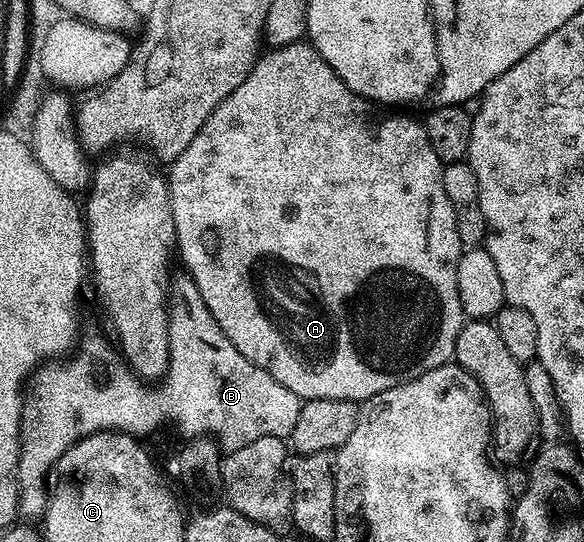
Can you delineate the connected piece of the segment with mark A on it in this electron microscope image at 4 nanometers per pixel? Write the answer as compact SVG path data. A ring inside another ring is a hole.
M297 42L282 45L280 48L265 51L257 59L250 74L242 82L242 86L238 86L238 90L234 90L234 94L227 96L214 110L214 114L210 114L210 118L206 118L202 130L198 130L198 134L194 134L194 142L190 142L190 146L186 146L186 150L182 150L182 154L178 154L178 158L171 161L169 168L172 169L167 169L166 179L170 194L170 210L174 214L176 248L178 249L178 260L184 263L183 271L192 277L194 286L198 286L198 294L202 294L202 302L206 302L206 310L210 310L210 314L214 314L214 322L218 322L218 326L222 326L222 334L226 334L226 338L230 338L230 342L234 342L234 346L238 346L238 354L250 358L250 362L254 362L254 366L266 370L266 374L270 374L270 378L282 382L282 386L286 386L286 390L294 390L294 394L300 397L301 401L354 400L366 402L371 396L377 396L394 386L418 378L438 366L449 363L455 357L458 334L466 322L466 317L462 310L462 302L458 298L458 262L460 261L462 245L458 238L454 206L450 206L450 198L446 198L446 186L442 186L444 165L440 163L438 154L434 154L434 146L430 146L430 138L426 138L423 123L419 119L415 120L412 116L403 116L400 112L403 111L385 110L381 105L351 92L348 89L348 84L342 82L342 78L338 78L338 74L334 74L334 70L330 66L326 66L326 62L317 54L311 43Z

